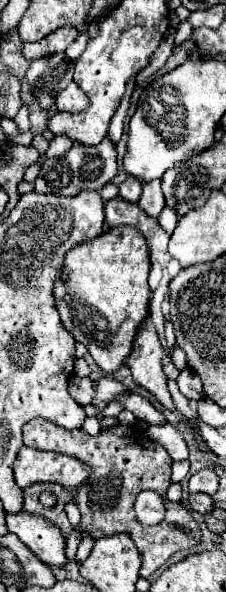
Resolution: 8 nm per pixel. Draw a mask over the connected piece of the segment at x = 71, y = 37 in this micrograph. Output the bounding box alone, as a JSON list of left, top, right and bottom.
[23,26,79,60]

